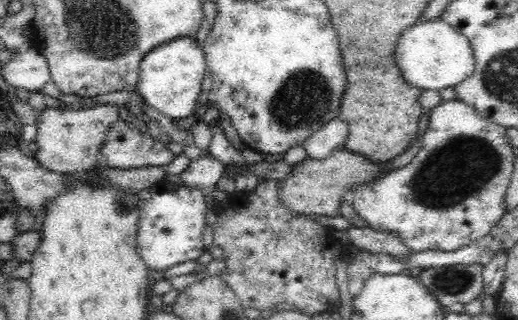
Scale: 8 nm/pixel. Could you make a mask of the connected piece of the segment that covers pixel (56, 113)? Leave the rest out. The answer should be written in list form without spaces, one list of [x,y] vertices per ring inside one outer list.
[[[96,105],[86,110],[63,110],[46,108],[40,112],[38,134],[35,143],[38,149],[35,153],[35,160],[46,170],[57,174],[70,175],[88,171],[99,164],[102,159],[99,146],[108,128],[118,122],[119,107],[111,105]]]

